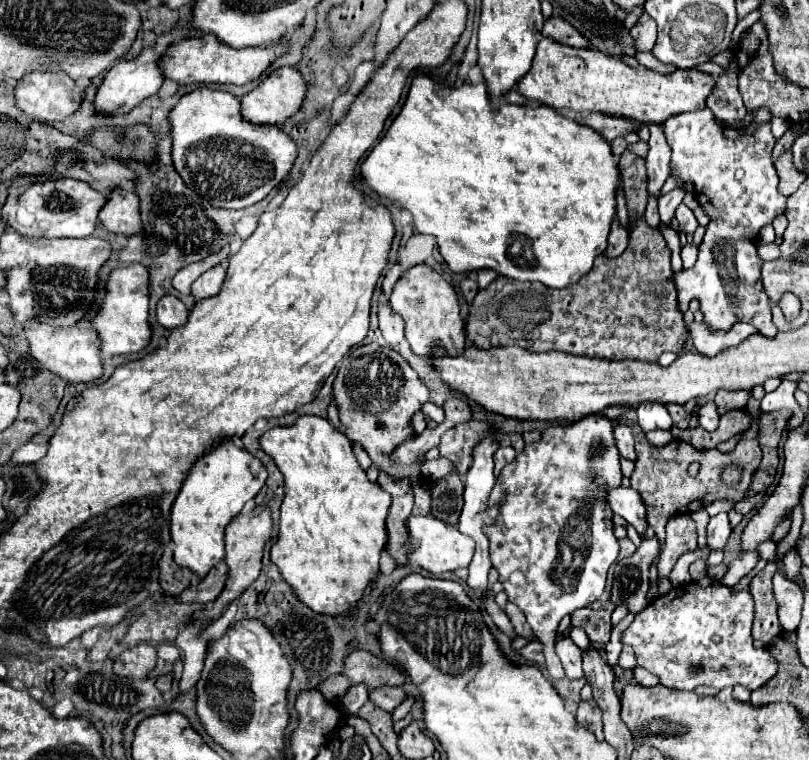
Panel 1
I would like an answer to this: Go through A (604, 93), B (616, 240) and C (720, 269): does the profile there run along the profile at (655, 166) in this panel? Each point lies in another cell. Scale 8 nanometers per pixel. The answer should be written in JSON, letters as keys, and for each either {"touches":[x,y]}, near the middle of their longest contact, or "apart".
{"A":{"touches":[655,123]},"B":"apart","C":{"touches":[670,148]}}

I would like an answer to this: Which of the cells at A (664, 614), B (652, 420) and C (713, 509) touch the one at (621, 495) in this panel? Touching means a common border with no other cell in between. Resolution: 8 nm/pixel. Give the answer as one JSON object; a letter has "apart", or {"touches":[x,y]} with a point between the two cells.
{"A":"apart","B":"apart","C":"apart"}

